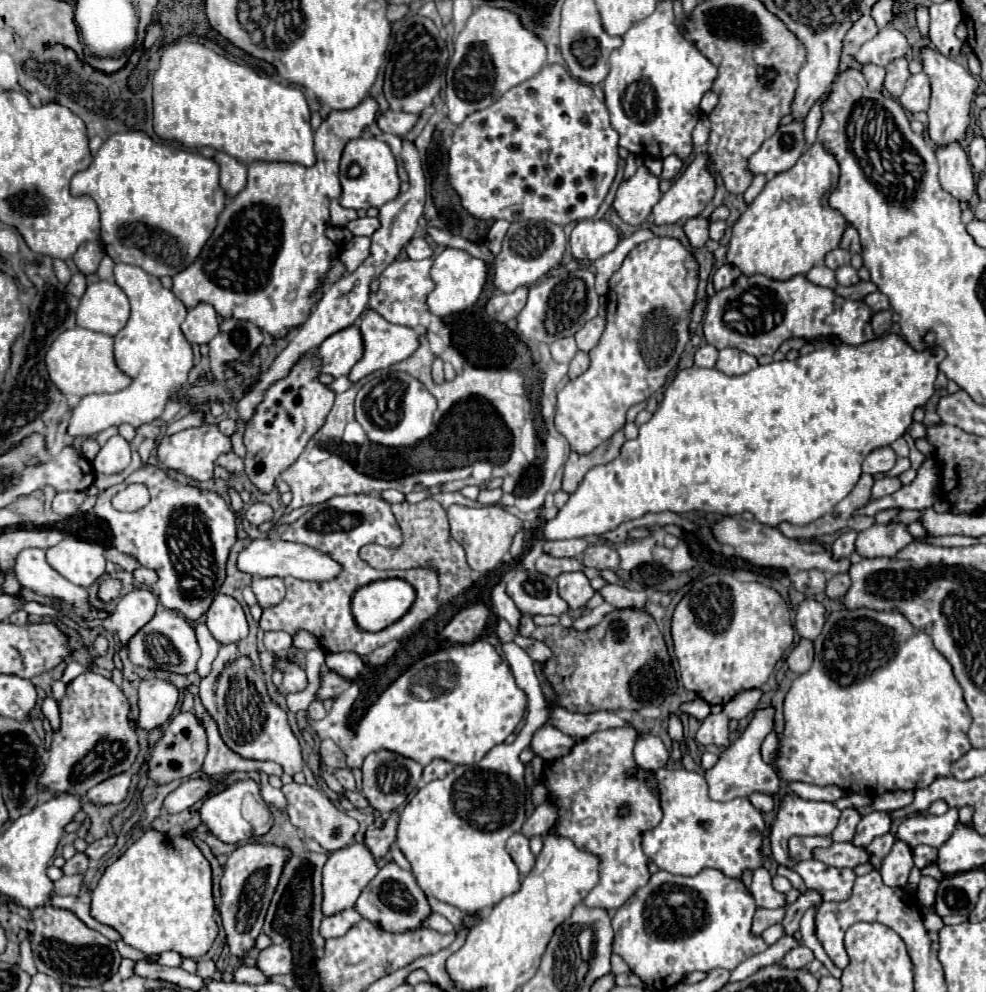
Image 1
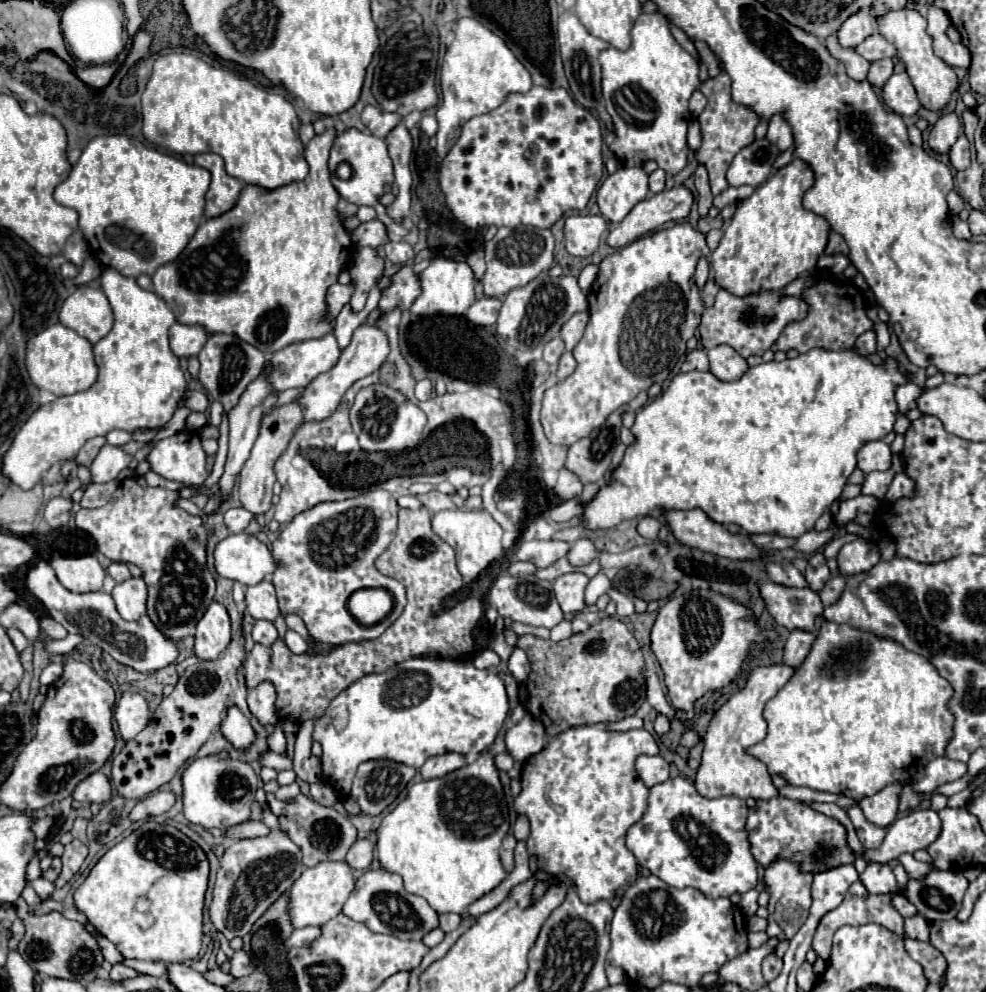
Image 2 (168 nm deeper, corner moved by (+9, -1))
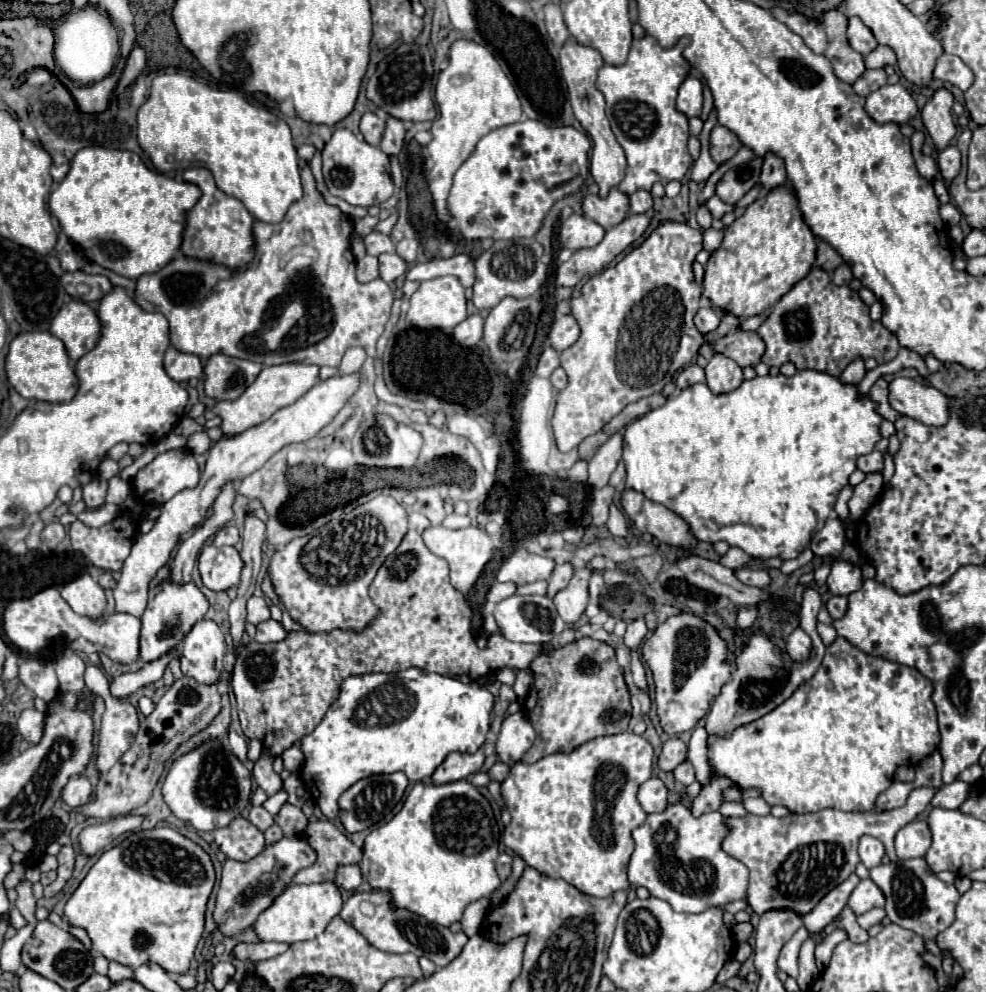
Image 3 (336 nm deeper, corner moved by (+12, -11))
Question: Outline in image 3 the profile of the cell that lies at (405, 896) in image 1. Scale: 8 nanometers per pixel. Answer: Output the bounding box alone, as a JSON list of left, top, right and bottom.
[339,891,467,967]

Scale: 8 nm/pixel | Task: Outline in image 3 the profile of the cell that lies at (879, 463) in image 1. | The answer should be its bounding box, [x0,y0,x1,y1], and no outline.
[857,451,883,473]

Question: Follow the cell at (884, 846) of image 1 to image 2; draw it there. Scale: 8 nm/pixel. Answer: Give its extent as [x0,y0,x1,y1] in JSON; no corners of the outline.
[848,801,886,849]

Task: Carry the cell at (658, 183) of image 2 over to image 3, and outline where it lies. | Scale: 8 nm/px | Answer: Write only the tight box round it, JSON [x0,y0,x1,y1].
[629,191,653,213]

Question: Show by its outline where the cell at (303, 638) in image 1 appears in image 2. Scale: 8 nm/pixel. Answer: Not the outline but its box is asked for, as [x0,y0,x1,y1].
[246,581,278,621]

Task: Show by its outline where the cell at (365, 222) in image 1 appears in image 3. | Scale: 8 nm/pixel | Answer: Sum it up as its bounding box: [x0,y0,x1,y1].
[365,231,395,257]

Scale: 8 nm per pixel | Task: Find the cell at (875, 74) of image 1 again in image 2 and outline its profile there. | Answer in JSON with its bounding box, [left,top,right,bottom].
[826,35,870,81]

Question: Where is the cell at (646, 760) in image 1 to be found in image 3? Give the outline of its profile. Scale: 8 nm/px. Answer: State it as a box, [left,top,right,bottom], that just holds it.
[639,777,669,813]

